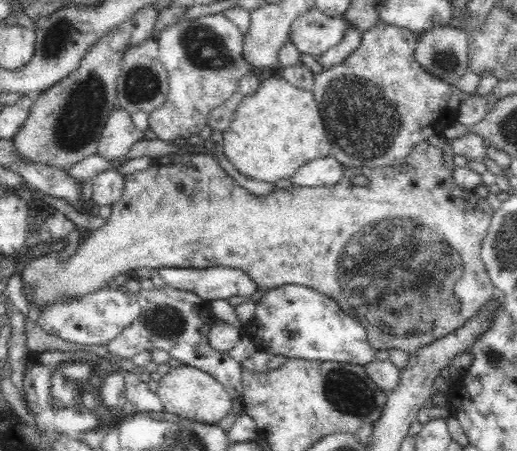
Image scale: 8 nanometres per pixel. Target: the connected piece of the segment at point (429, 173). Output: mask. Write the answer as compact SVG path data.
M208 138L202 140L202 146L210 151L211 154L169 153L152 158L153 162L146 170L132 172L132 174L125 176L122 196L118 202L111 206L110 216L100 228L93 230L90 236L78 244L74 254L64 258L60 256L60 252L50 252L30 260L20 273L22 295L25 296L29 305L32 303L40 310L44 310L44 308L50 308L54 304L70 302L74 298L78 300L78 298L82 298L82 296L86 296L85 294L90 294L92 291L114 286L117 276L137 268L151 270L161 269L162 267L192 267L198 269L210 266L228 267L244 271L256 283L256 290L252 292L250 298L234 296L227 299L228 303L235 308L244 302L260 303L264 293L277 286L292 284L311 286L335 300L338 307L344 310L344 313L355 318L356 322L360 323L360 326L365 326L367 339L375 349L384 351L389 348L398 348L404 350L410 356L415 355L419 348L428 346L430 343L444 338L447 334L453 334L459 326L476 316L492 296L498 298L501 296L500 291L490 281L480 256L481 246L493 217L492 208L486 200L478 197L473 191L466 190L454 183L453 171L444 167L445 158L443 158L442 149L435 148L428 141L420 142L419 145L416 145L412 149L410 158L398 168L384 168L384 170L375 171L368 166L362 167L360 174L368 178L368 186L361 187L348 182L348 174L346 174L346 168L344 168L344 176L335 185L321 187L292 185L288 189L276 188L275 191L265 197L252 195L224 171L217 159L218 155L215 153L223 152L222 142L216 142Z

